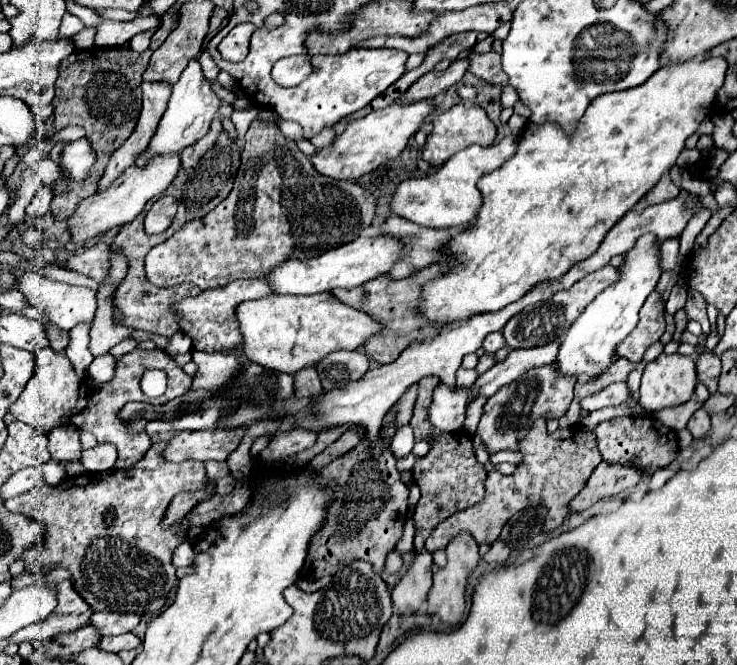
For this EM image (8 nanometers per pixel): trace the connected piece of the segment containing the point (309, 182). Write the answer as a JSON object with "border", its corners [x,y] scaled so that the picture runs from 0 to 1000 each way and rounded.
{"border":[[[346,179],[332,203],[327,251],[322,257],[311,296],[278,329],[254,335],[235,356],[210,368],[197,386],[199,420],[213,432],[232,432],[237,426],[259,423],[275,438],[294,435],[332,417],[357,420],[387,389],[414,389],[417,383],[436,383],[436,377],[449,377],[452,371],[463,371],[463,365],[479,362],[490,353],[493,344],[503,338],[506,326],[509,299],[501,287],[476,272],[457,272],[430,260],[422,239],[403,224],[400,212],[387,209],[376,191],[351,185]]]}

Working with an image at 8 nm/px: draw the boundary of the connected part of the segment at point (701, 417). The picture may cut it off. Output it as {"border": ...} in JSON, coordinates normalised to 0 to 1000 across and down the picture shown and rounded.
{"border":[[[954,615],[943,618],[943,624],[940,624],[940,627],[935,630],[935,636],[932,636],[932,645],[935,645],[935,651],[940,654],[940,660],[957,657],[957,654],[965,648],[965,633],[962,633],[959,621],[957,621]]]}

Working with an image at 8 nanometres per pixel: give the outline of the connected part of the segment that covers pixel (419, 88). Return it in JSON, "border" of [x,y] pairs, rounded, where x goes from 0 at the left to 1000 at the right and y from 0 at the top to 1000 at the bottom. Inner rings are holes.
{"border":[[[617,89],[604,107],[582,107],[577,110],[566,125],[560,125],[555,131],[555,137],[550,140],[552,152],[563,152],[563,149],[582,149],[590,146],[593,140],[609,134],[612,128],[617,128],[620,122],[626,122],[626,116],[631,113],[631,107],[636,104],[636,89]]]}

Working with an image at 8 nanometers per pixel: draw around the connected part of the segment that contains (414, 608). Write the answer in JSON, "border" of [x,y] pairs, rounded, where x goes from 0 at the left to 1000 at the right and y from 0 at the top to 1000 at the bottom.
{"border":[[[574,826],[571,832],[566,832],[552,865],[533,883],[531,889],[533,916],[541,925],[566,922],[571,910],[579,904],[579,892],[585,886],[585,850],[588,850],[588,841]]]}

